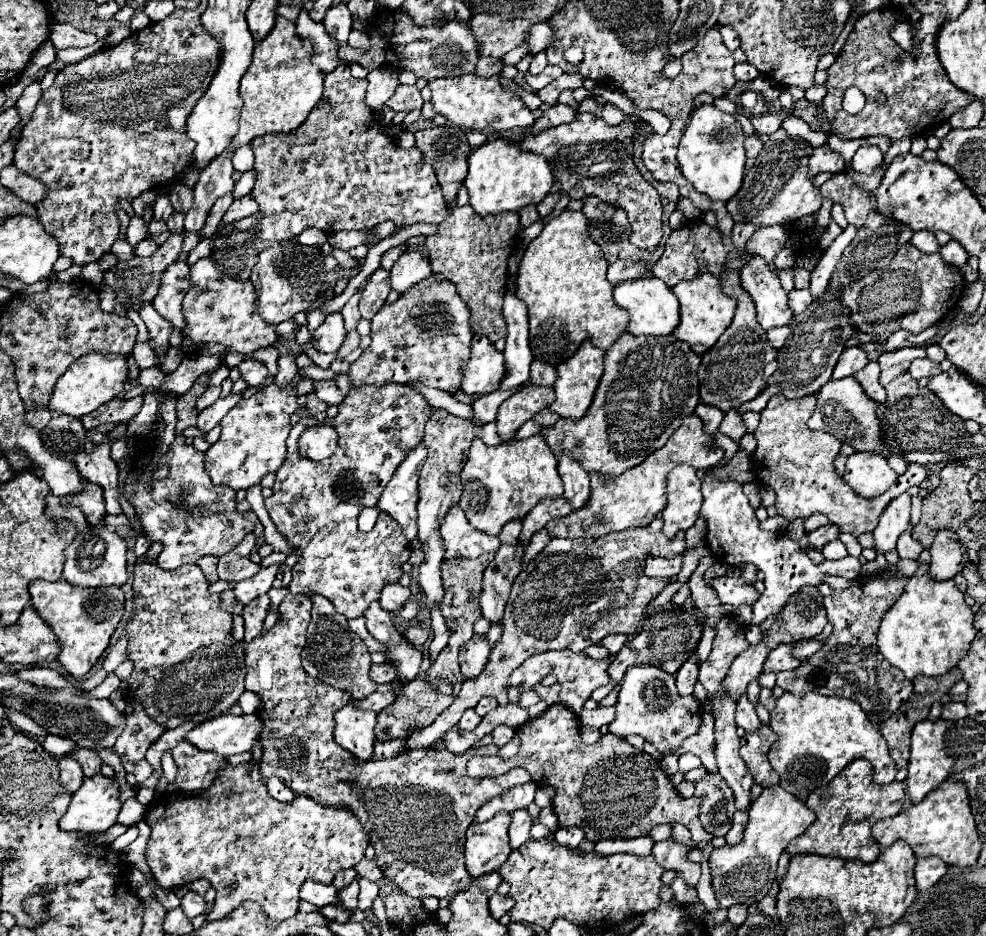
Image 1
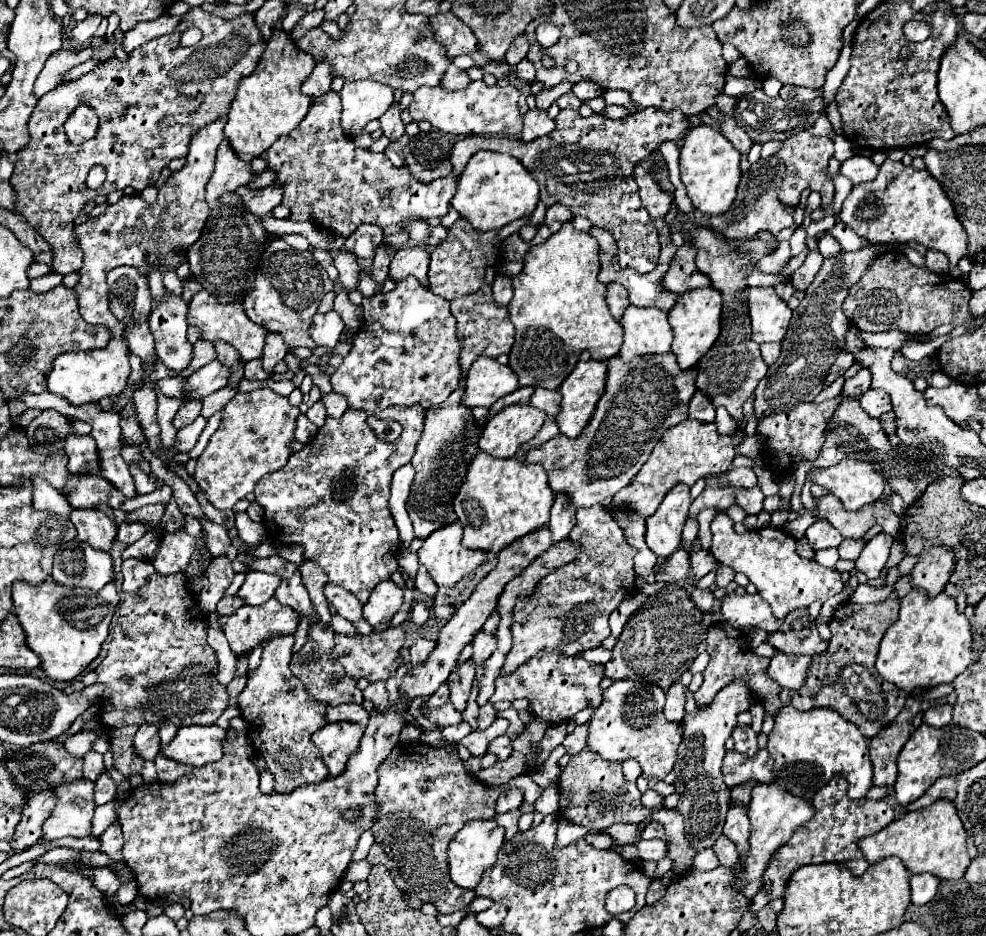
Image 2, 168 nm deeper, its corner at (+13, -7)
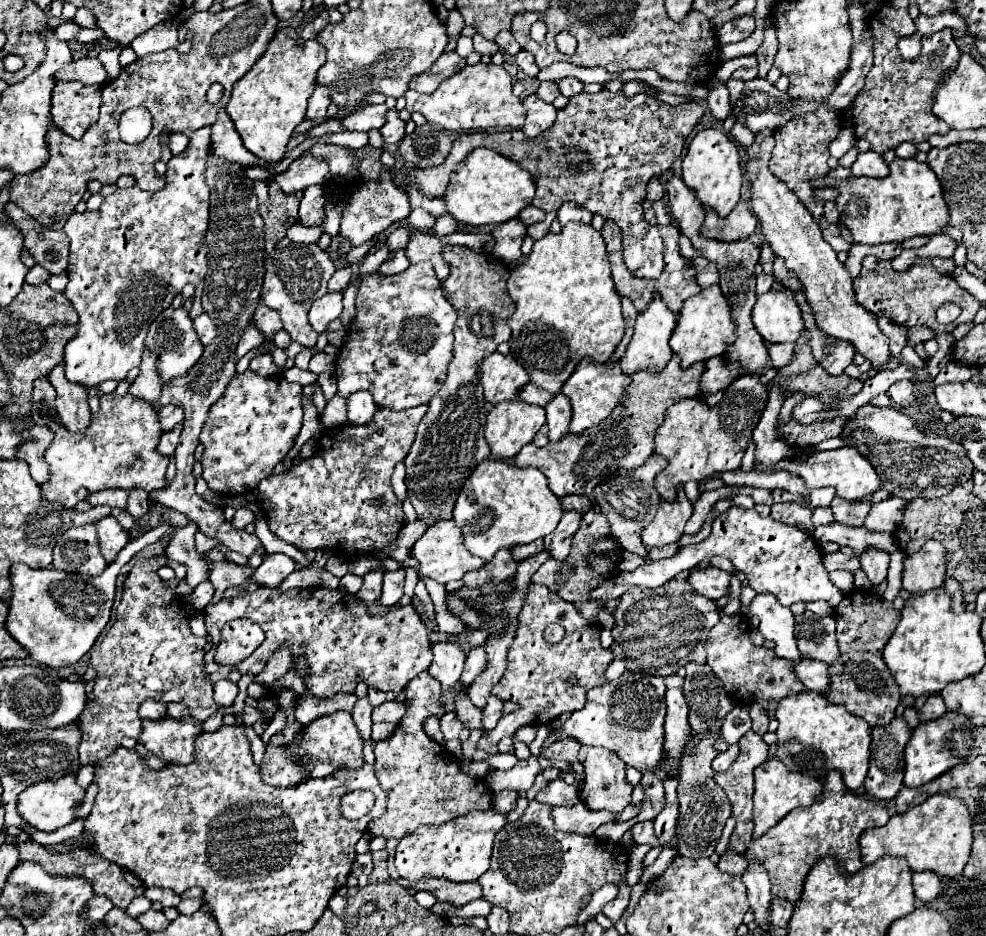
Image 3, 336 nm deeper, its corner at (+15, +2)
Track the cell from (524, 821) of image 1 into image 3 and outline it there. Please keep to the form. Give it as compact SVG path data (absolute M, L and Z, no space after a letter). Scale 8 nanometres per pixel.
M500 792L494 796L492 800L492 808L498 812L498 814L504 814L508 816L514 808L516 808L516 800L518 800L518 794L512 794L512 792Z

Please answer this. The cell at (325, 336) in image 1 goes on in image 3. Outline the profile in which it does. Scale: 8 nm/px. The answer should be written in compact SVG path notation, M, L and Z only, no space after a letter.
M336 292L336 294L324 294L322 298L318 298L310 312L308 312L308 320L312 324L312 328L322 334L328 324L332 320L336 320L338 316L342 314L342 292Z

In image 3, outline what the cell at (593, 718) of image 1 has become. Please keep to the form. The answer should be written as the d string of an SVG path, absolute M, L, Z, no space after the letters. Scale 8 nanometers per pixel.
M562 738L562 740L554 742L550 748L542 750L542 756L544 756L544 758L554 758L554 760L574 762L580 746L582 746L582 744L580 744L576 738Z

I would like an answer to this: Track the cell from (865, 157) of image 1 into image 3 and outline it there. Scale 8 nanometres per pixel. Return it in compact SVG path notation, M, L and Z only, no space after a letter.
M874 150L858 152L856 162L852 164L854 176L870 176L870 178L884 178L888 174L888 164L882 160L882 156Z

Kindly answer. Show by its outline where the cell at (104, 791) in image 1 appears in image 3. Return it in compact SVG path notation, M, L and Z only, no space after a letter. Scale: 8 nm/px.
M66 774L58 780L44 780L38 782L36 786L30 786L28 790L24 790L18 798L18 814L34 828L42 830L42 832L54 832L66 824L70 824L72 820L76 820L82 798L84 798L86 790L76 782L74 774Z

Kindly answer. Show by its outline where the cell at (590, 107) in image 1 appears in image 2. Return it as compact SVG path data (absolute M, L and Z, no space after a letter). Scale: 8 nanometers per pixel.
M572 91L566 93L566 95L562 95L556 103L558 103L560 109L568 109L568 107L570 107L570 109L580 109L580 105L582 105L582 101L580 101Z

